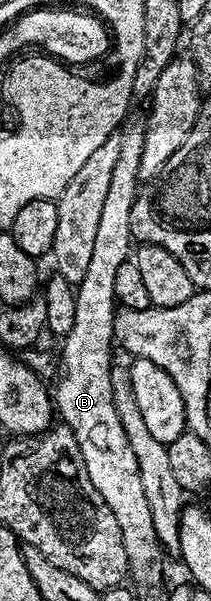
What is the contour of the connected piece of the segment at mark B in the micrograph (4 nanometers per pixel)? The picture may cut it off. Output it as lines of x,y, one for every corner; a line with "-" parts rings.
142,123
135,124
127,133
122,133
123,142
121,144
121,154
118,155
118,161
114,165
113,178
111,178
109,185
109,194
106,195
105,206
102,207
101,222
98,223
97,238
94,241
93,255
90,257
89,270
85,273
83,278
77,287
75,288
75,301
77,302
77,315
73,322
73,330
69,330
67,336
62,337
61,344
63,344
63,360
61,356
61,371
57,376
57,383
59,385
53,388
53,408
57,413
58,419
62,423
69,426
69,430
75,435
75,441
77,446
81,450
81,458
83,459
83,465
85,470
89,470
89,482
93,482
93,486
97,490
97,494
101,494
101,498
105,498
105,502
109,502
109,510
113,510
113,518
117,518
117,526
121,526
121,538
125,542
125,554
127,555
127,567
130,575
135,576
134,583
139,584
151,584
159,576
159,552
161,556
161,545
159,542
159,535
155,529
153,522
153,514
149,512
149,498
145,498
145,486
141,486
141,470
139,469
139,463
137,462
136,456
133,454
133,446
129,446
129,438
125,434
125,426
121,424
121,418
117,416
117,406
113,400
113,378
111,377
111,365
113,363
113,357
111,357
111,344
116,343
115,339
115,314
117,311
117,301
115,298
115,291
113,286
117,279
117,270
121,267
121,262
125,262
132,255
133,252
133,237
131,235
131,207
135,201
135,197
139,193
141,187
141,181
139,179
139,171
141,170
141,150
145,146
145,138
143,137
144,125

